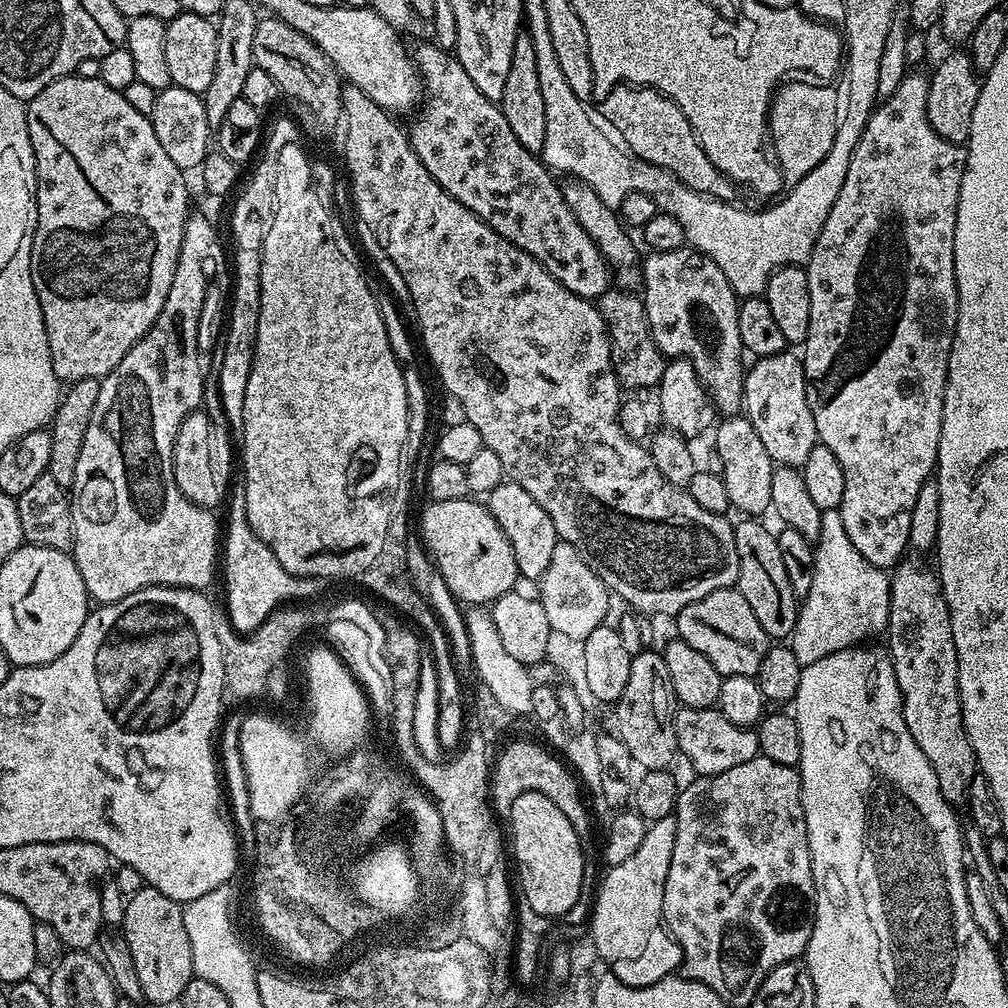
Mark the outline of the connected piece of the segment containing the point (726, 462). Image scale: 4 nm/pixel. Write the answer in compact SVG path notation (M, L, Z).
M737 414L721 419L715 425L714 433L716 432L716 453L722 460L722 472L720 477L726 482L726 494L728 495L729 505L733 509L737 508L740 514L748 518L763 517L763 512L766 513L771 509L772 499L770 498L770 478L772 477L773 463L770 454L766 454L766 446L762 446L762 441L758 439L758 433L754 431L754 426L750 426L747 416Z

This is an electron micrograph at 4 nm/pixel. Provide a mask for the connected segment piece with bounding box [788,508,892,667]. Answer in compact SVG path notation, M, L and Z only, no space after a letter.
M831 508L820 513L821 529L815 543L815 568L810 593L802 598L795 629L788 642L801 667L812 665L838 650L857 647L887 629L891 577L859 554L846 535L841 512Z

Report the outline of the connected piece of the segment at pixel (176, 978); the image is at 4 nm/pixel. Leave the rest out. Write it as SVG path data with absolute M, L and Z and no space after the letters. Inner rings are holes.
M145 887L138 894L127 897L122 935L134 954L134 966L138 966L138 978L142 984L160 984L160 988L186 990L186 982L193 978L190 958L190 938L186 934L186 922L182 922L183 907L177 901L166 898L158 890Z

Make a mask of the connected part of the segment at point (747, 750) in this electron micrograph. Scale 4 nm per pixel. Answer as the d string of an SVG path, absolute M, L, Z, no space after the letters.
M677 707L676 733L678 734L678 752L681 757L688 759L688 764L693 768L693 773L701 776L722 774L722 770L731 770L734 766L742 766L742 762L750 762L750 758L760 755L760 743L755 731L751 728L734 726L726 714L722 714L719 707L714 708L686 708Z

